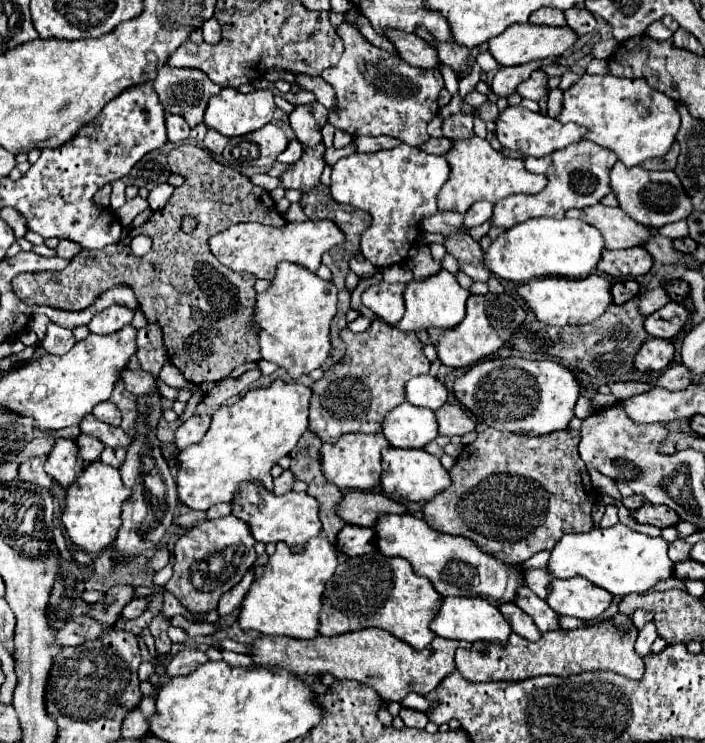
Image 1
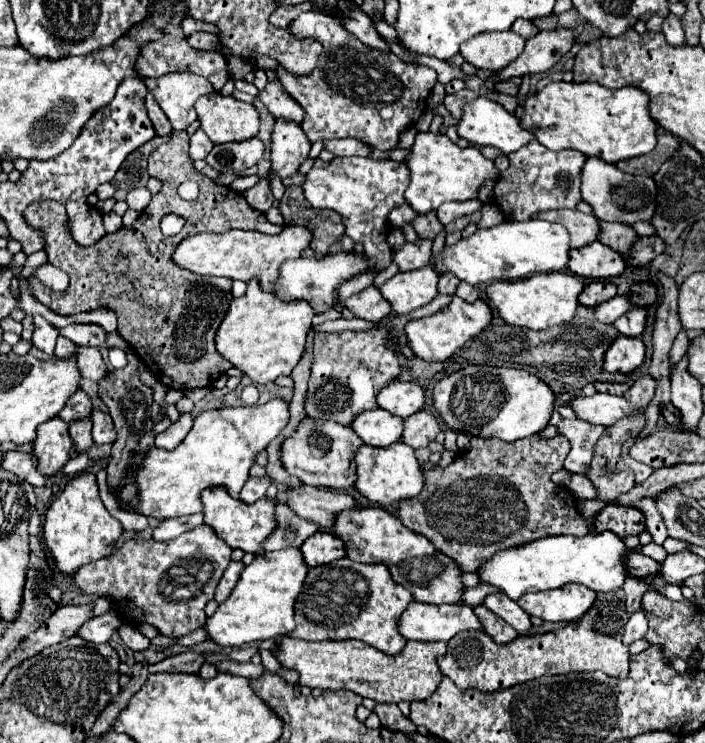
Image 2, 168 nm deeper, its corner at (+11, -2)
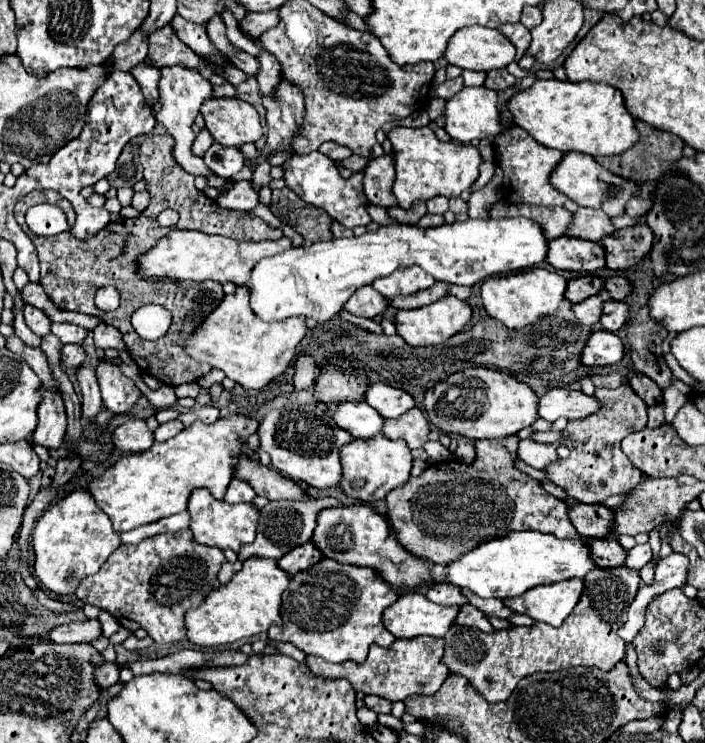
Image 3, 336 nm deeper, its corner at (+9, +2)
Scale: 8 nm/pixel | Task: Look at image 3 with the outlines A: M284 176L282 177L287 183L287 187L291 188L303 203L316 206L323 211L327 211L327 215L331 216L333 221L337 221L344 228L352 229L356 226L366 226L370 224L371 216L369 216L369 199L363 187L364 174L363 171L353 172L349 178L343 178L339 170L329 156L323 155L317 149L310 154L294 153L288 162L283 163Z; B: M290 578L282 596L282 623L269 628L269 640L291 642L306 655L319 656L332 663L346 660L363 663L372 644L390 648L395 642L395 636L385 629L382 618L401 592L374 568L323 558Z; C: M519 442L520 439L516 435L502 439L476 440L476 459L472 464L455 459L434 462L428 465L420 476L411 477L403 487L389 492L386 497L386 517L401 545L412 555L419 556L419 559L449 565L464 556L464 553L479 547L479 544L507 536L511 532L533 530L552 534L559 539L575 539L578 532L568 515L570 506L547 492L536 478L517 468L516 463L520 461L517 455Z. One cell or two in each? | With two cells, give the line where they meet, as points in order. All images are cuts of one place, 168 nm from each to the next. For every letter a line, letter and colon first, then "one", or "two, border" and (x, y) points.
A: one
B: one
C: one

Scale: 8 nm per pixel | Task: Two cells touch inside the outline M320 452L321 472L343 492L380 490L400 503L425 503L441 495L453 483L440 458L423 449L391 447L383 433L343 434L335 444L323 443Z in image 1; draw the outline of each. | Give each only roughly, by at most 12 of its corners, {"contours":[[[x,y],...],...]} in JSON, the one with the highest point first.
{"contours":[[[383,433],[322,444],[321,472],[343,492],[379,490]],[[423,449],[382,453],[379,490],[425,503],[452,485],[440,458]]]}

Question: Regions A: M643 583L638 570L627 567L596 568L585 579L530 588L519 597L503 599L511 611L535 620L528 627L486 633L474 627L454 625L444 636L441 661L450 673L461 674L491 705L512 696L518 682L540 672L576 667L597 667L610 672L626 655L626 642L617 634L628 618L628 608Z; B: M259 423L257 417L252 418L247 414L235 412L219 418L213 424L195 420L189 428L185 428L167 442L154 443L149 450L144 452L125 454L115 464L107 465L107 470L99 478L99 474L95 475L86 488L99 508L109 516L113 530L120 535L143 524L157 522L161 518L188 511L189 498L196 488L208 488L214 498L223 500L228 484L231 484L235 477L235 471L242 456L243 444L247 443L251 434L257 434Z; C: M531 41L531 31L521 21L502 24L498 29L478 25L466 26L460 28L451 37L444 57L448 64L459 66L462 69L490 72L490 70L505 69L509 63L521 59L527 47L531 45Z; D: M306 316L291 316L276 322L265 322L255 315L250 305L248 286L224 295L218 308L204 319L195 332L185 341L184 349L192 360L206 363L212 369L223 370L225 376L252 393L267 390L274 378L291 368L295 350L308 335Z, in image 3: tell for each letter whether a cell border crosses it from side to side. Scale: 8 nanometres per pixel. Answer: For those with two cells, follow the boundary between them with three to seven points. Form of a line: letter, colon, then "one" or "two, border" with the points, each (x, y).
A: two, border (583, 580), (583, 589), (578, 601), (558, 626), (550, 625), (543, 621), (535, 621)
B: one
C: two, border (497, 29), (515, 47), (515, 60)
D: one

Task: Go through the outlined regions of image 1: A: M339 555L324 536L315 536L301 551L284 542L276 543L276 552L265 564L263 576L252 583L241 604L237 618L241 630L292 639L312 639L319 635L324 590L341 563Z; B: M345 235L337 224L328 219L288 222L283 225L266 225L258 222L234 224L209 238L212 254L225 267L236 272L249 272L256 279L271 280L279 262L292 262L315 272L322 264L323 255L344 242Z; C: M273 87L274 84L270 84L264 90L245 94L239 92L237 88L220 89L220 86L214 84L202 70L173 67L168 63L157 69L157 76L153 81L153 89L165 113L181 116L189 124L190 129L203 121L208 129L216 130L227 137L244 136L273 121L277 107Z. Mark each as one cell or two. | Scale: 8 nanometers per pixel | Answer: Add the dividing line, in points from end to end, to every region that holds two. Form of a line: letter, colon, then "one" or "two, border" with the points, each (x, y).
A: one
B: one
C: two, border (221, 91), (215, 93), (207, 100), (203, 120)

